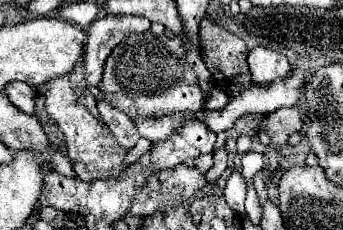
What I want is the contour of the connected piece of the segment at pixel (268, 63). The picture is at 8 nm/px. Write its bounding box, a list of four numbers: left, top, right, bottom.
[247,47,291,83]

